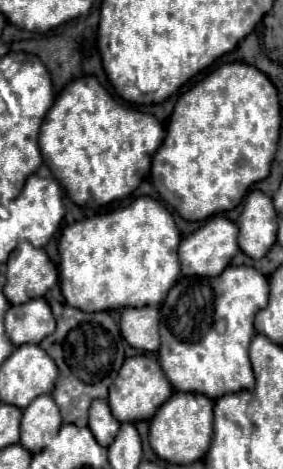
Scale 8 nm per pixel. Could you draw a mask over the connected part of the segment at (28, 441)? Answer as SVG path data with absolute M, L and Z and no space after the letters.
M40 395L24 409L20 421L20 445L24 445L30 453L40 453L58 433L60 425L62 417L56 403L50 395Z

